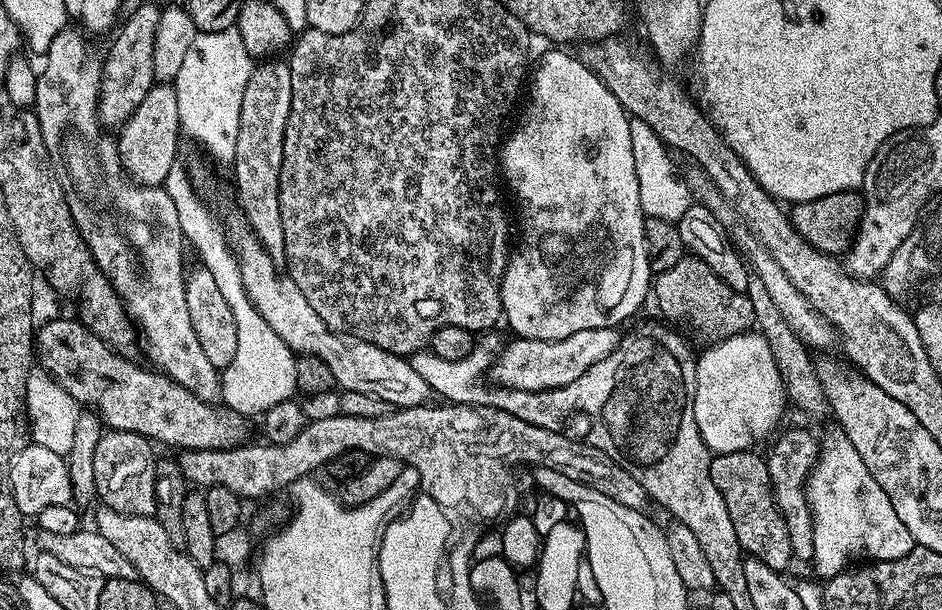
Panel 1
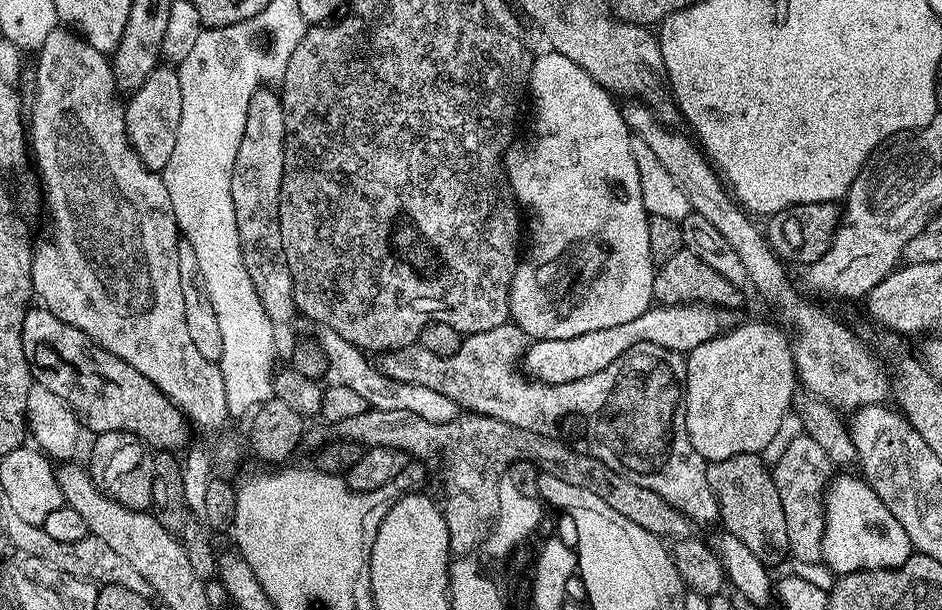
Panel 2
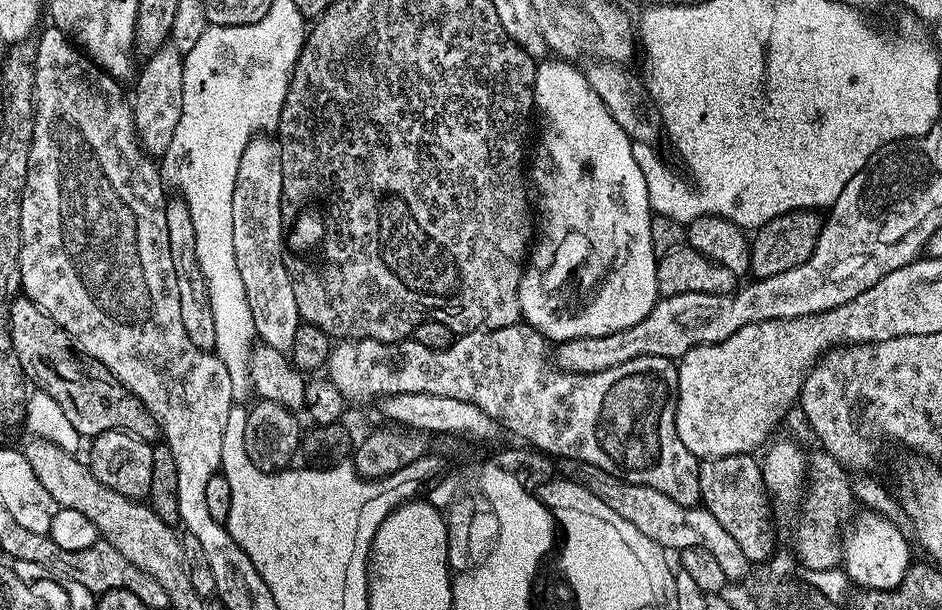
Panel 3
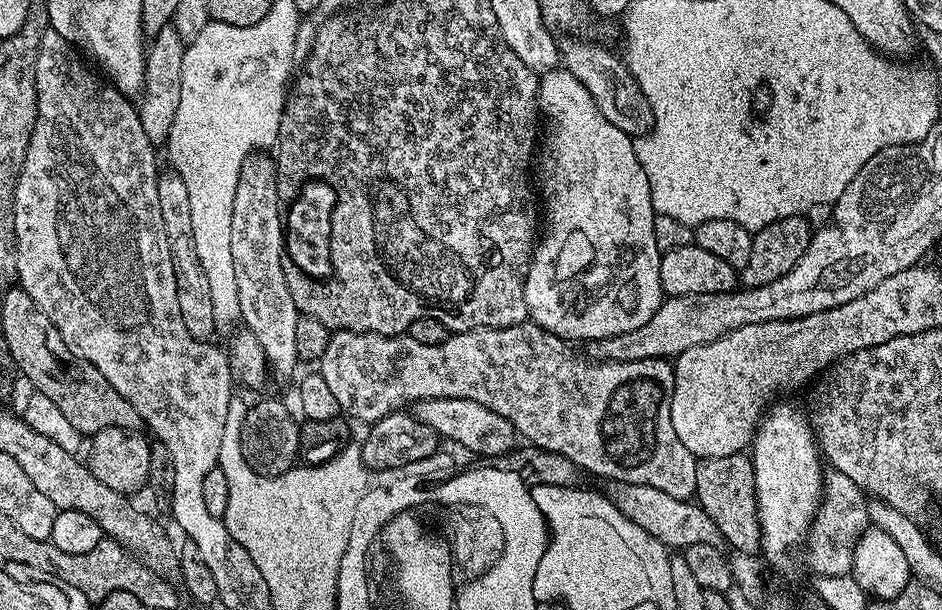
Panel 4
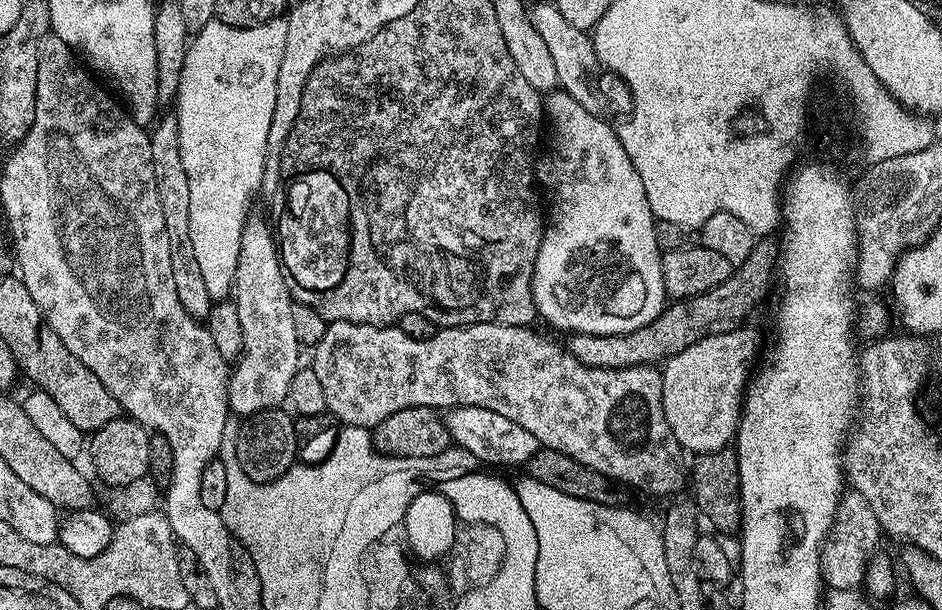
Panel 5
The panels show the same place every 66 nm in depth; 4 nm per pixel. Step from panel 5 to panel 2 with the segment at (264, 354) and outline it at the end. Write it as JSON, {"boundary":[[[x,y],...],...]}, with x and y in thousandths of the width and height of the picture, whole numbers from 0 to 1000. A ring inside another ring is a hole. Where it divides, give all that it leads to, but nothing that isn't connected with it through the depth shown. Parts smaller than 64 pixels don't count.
{"boundary":[[[274,148],[261,187],[261,213],[253,239],[246,280],[246,323],[248,351],[253,364],[255,407],[259,413],[259,434],[270,462],[270,475],[280,503],[280,513],[290,533],[298,534],[316,507],[310,487],[310,451],[299,410],[299,384],[295,357],[295,331],[299,311],[301,270],[301,177],[297,159],[289,148]]]}

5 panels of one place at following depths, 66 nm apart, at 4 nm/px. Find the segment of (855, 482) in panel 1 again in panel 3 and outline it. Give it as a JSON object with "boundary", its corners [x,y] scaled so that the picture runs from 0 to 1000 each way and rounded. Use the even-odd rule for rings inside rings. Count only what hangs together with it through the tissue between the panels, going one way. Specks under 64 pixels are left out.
{"boundary":[[[914,836],[904,854],[899,854],[894,872],[894,933],[899,941],[901,952],[914,966],[945,966],[951,964],[962,941],[962,934],[969,923],[970,913],[964,900],[962,872],[933,841],[925,836]]]}

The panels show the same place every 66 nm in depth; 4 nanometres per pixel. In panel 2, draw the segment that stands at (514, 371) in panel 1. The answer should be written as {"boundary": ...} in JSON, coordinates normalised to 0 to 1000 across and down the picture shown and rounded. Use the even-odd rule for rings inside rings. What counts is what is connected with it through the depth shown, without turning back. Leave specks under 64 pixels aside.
{"boundary":[[[702,498],[688,505],[670,528],[660,528],[660,534],[646,534],[644,541],[626,541],[626,548],[614,548],[614,554],[584,554],[583,557],[565,557],[562,570],[554,584],[554,603],[566,623],[574,623],[576,630],[596,630],[597,626],[614,626],[614,620],[626,620],[626,613],[635,613],[635,607],[643,607],[648,593],[660,587],[669,567],[677,567],[677,561],[694,561],[694,567],[707,567],[723,580],[737,575],[745,561],[754,561],[765,544],[772,544],[782,530],[780,510],[761,505],[759,498]]]}

